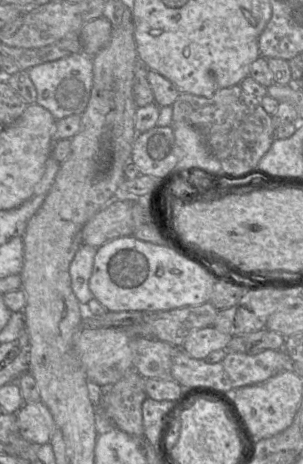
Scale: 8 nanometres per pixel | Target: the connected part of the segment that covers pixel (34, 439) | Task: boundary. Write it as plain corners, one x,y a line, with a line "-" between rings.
43,402
23,404
16,416
19,432
25,440
34,446
50,442
55,423
51,412

